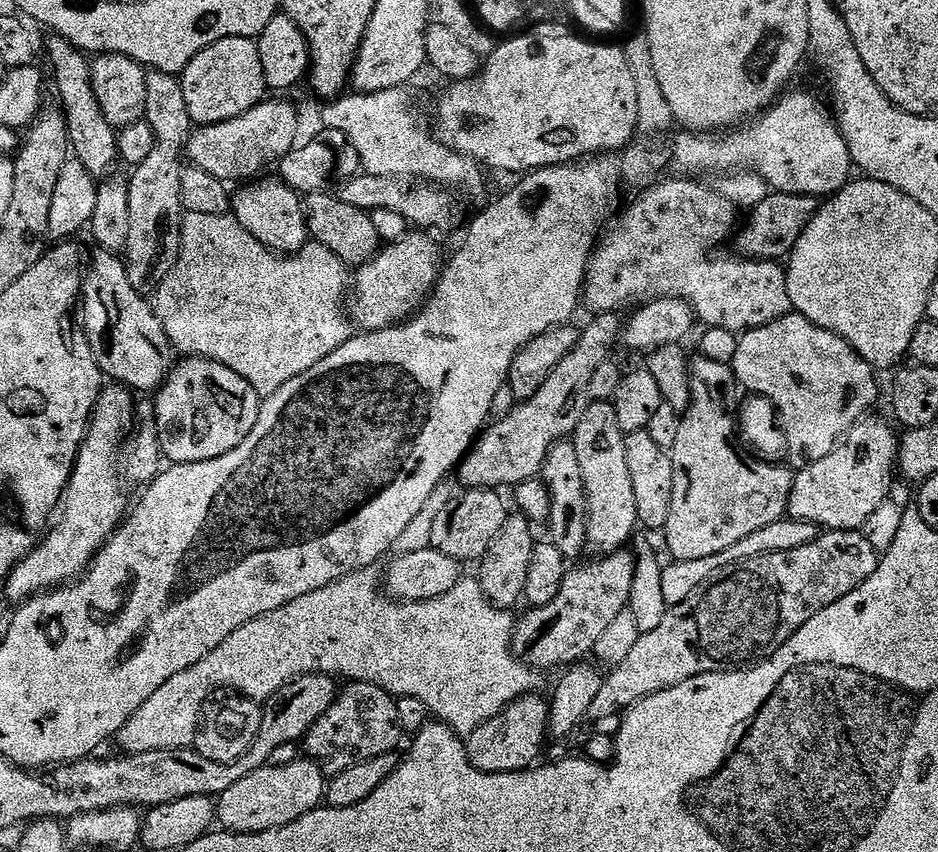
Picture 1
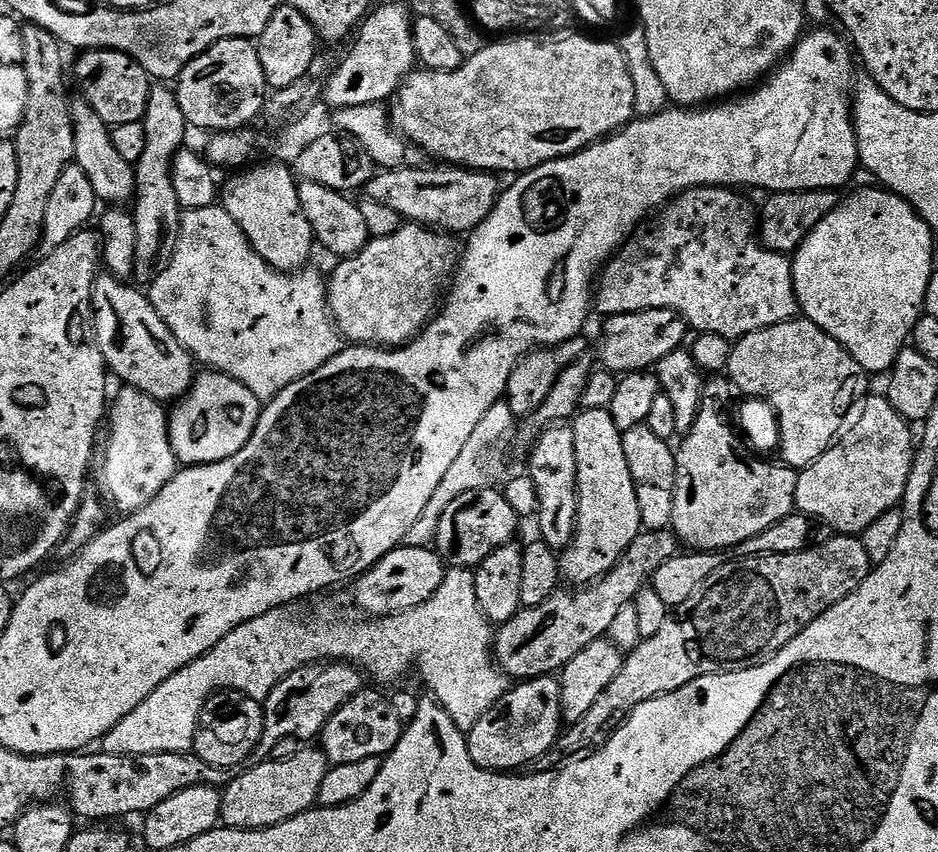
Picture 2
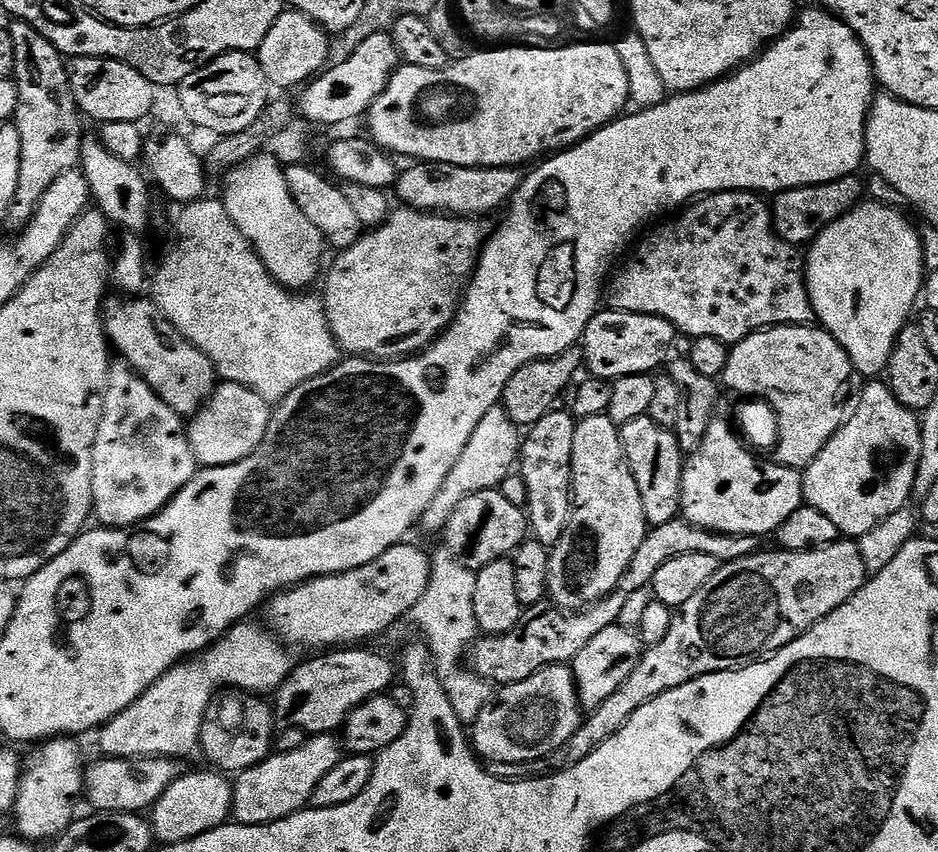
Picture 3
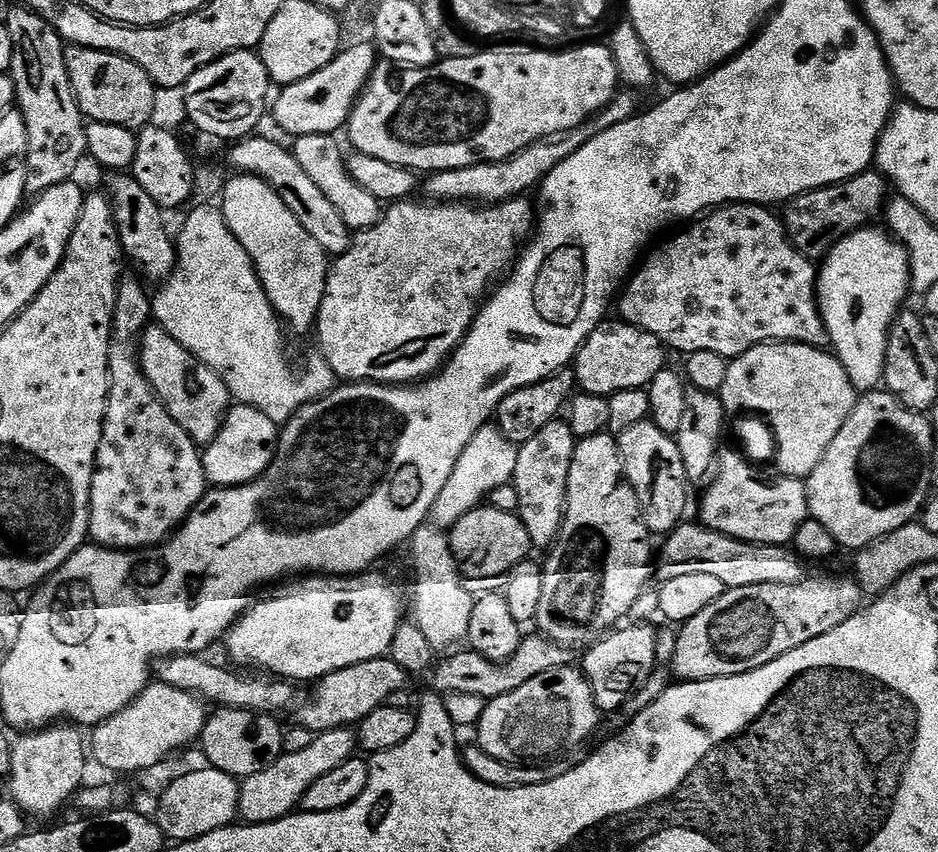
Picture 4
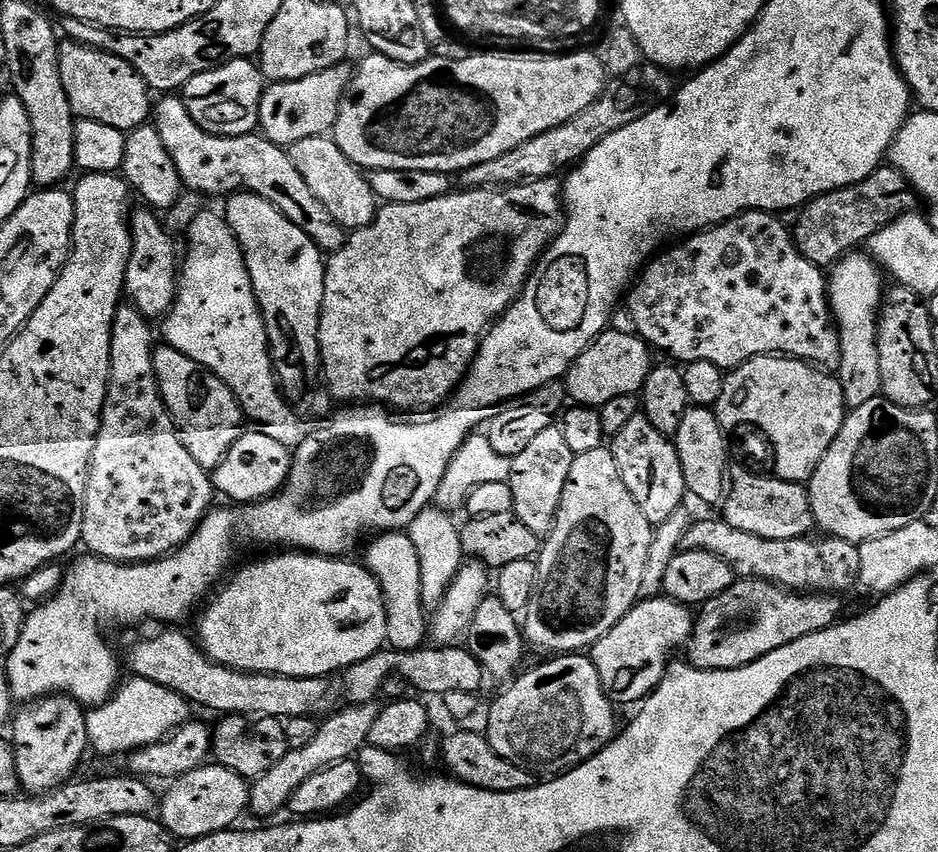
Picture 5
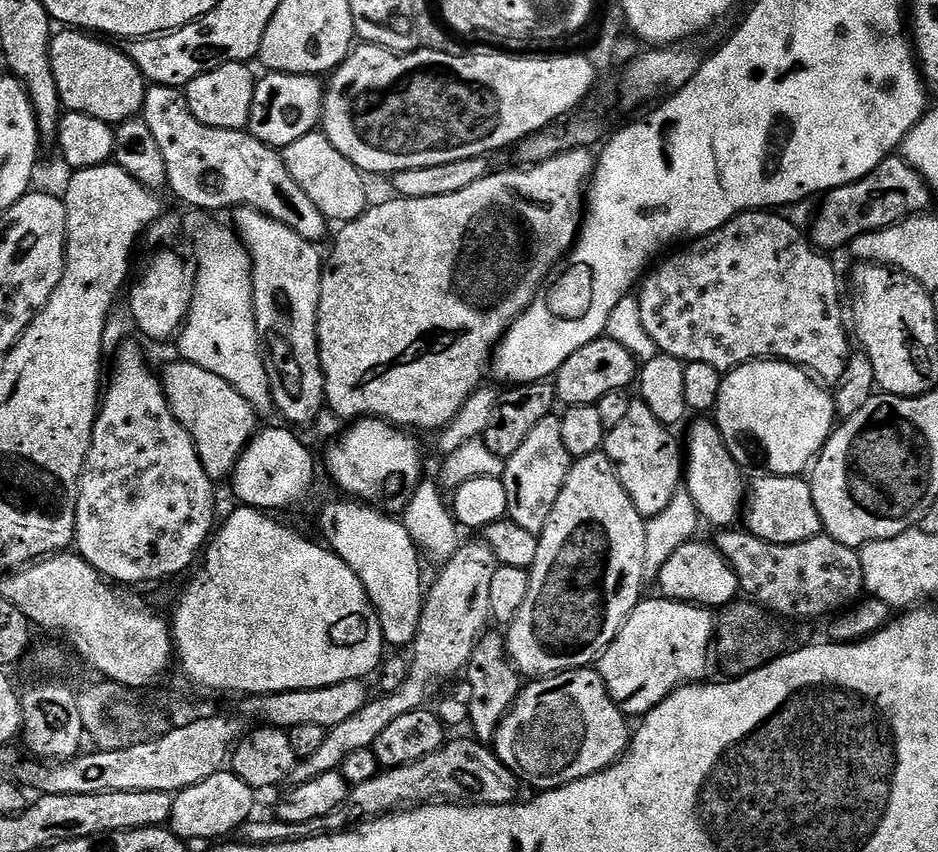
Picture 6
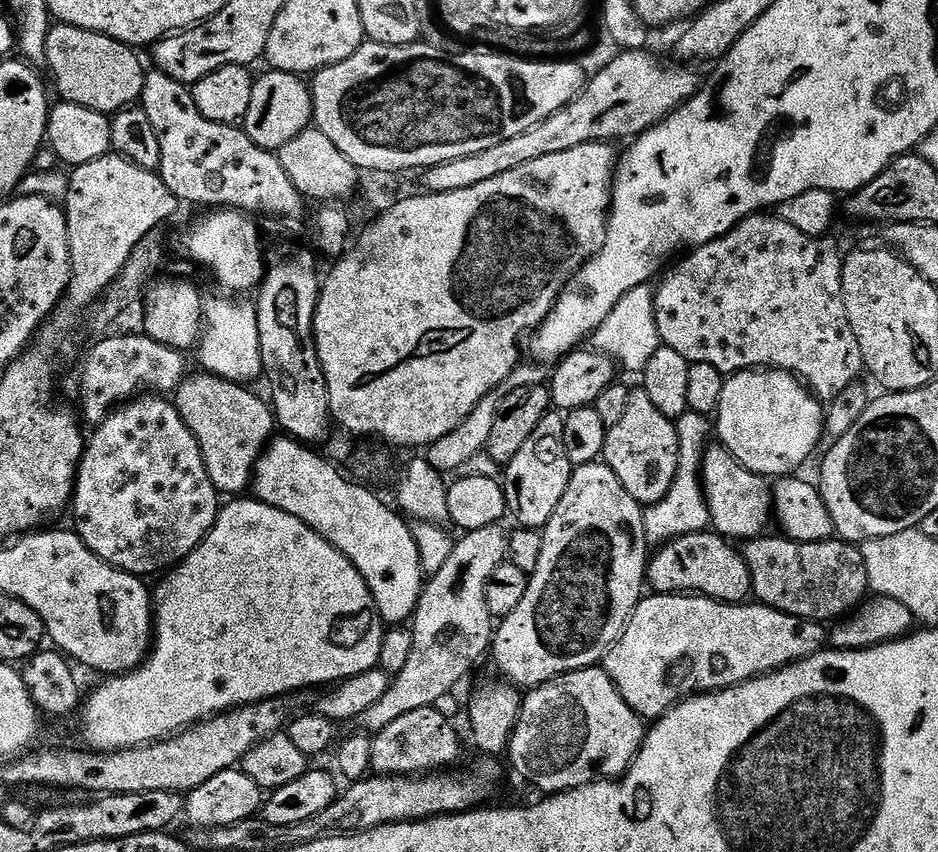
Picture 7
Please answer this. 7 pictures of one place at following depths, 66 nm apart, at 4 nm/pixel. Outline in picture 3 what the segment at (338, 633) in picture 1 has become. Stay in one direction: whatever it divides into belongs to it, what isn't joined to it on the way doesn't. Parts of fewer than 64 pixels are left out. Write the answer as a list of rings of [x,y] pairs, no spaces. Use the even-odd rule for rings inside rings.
[[[437,547],[436,552],[432,552],[430,559],[431,578],[428,583],[426,594],[422,594],[422,598],[412,607],[410,620],[413,620],[418,627],[424,631],[423,639],[426,641],[428,649],[432,651],[432,656],[436,660],[436,670],[440,673],[440,680],[444,683],[444,695],[450,698],[450,702],[454,706],[456,716],[460,723],[468,726],[478,718],[478,714],[483,710],[484,705],[490,699],[490,685],[487,680],[481,680],[475,672],[464,668],[460,665],[460,659],[465,659],[466,653],[469,651],[470,645],[477,639],[478,627],[476,625],[474,614],[474,588],[476,573],[462,570],[461,563],[458,562],[448,548]],[[252,623],[234,625],[203,654],[177,664],[161,680],[154,682],[138,702],[103,725],[98,732],[100,748],[104,751],[101,753],[121,760],[141,756],[185,758],[197,751],[200,723],[221,690],[239,690],[245,694],[275,693],[292,672],[294,659],[288,653],[291,651],[267,627],[259,628]]]

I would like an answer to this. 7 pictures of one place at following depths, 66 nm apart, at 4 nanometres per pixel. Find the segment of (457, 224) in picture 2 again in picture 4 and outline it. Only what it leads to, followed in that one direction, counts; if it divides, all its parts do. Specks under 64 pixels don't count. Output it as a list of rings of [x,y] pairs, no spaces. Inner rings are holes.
[[[620,90],[616,97],[607,104],[602,111],[591,116],[586,123],[579,128],[571,128],[568,132],[561,132],[547,140],[537,140],[528,148],[523,148],[518,154],[514,154],[508,160],[499,160],[489,164],[475,164],[465,168],[450,168],[444,171],[434,171],[427,177],[428,192],[436,202],[499,202],[502,200],[514,200],[528,194],[543,180],[544,176],[558,166],[574,150],[578,150],[590,138],[602,134],[610,126],[616,126],[618,122],[626,122],[632,116],[641,111],[642,105],[635,91]]]

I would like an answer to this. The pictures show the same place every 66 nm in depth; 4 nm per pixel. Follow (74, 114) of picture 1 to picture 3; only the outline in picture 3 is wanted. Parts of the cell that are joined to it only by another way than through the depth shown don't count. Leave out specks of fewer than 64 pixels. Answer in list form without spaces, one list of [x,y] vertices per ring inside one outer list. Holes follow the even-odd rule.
[[[85,135],[78,168],[84,173],[95,207],[103,212],[113,225],[121,224],[124,232],[144,234],[152,220],[152,192],[148,189],[149,181],[145,173],[141,169],[140,173],[136,167],[133,161],[123,160],[112,154],[101,142],[99,135]]]

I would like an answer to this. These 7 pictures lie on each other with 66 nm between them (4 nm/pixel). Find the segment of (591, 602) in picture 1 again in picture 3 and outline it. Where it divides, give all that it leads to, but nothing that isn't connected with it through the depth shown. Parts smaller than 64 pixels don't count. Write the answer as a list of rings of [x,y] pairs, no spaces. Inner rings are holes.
[[[683,518],[666,522],[666,526],[649,527],[642,546],[638,546],[638,554],[634,554],[634,562],[630,562],[626,574],[620,580],[619,589],[611,596],[602,598],[597,604],[589,604],[578,612],[561,610],[555,606],[537,606],[531,609],[509,632],[485,635],[471,645],[471,671],[481,680],[487,680],[489,685],[503,686],[522,682],[551,664],[568,664],[578,654],[578,650],[582,650],[582,646],[586,646],[590,638],[594,638],[594,634],[602,634],[602,630],[619,621],[626,598],[634,594],[634,590],[649,587],[654,574],[658,574],[658,569],[666,566],[670,558],[709,552],[724,552],[724,548],[720,548],[720,540],[708,540],[706,529],[696,528]]]

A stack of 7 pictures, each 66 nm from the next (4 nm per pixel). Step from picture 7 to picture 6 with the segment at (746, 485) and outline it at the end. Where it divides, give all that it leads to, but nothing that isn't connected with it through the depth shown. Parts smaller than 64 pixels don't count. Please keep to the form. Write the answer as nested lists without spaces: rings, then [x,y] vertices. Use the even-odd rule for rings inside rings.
[[[696,418],[688,428],[686,440],[686,467],[682,477],[694,506],[700,511],[700,519],[705,525],[713,524],[716,530],[724,530],[735,525],[742,516],[746,504],[746,480],[732,457],[729,445],[716,426],[715,419]]]

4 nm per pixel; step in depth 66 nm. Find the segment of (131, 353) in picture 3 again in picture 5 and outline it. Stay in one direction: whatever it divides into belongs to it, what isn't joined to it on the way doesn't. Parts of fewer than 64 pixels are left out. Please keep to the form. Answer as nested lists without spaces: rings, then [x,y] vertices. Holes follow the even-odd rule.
[[[167,346],[157,347],[152,357],[164,404],[176,423],[176,430],[186,450],[190,450],[190,458],[194,458],[194,462],[198,462],[198,466],[205,470],[214,470],[240,435],[240,423],[246,420],[236,395],[213,372],[194,362],[194,358],[186,358],[186,354],[178,350]]]

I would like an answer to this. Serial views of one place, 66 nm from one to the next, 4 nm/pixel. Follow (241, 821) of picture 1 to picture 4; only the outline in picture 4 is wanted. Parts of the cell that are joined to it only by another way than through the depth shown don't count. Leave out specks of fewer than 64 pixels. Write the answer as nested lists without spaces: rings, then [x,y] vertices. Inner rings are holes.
[[[351,727],[317,732],[306,750],[283,753],[270,766],[266,766],[266,770],[243,777],[239,819],[246,824],[265,824],[293,815],[301,807],[306,790],[310,790],[322,774],[330,774],[330,770],[338,770],[342,762],[353,759],[355,752],[352,751],[355,748],[358,748],[358,736]]]

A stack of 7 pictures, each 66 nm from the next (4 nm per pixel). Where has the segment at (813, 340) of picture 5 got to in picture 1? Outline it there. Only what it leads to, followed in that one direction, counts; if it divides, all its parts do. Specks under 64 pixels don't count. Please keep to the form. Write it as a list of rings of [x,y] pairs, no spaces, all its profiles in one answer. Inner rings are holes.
[[[696,178],[680,179],[684,180],[657,179],[649,183],[641,191],[645,192],[634,197],[632,205],[628,209],[625,207],[615,217],[611,227],[601,235],[596,251],[588,262],[582,293],[583,307],[588,307],[592,314],[617,313],[620,308],[631,309],[660,296],[678,296],[690,305],[701,325],[725,328],[737,334],[743,334],[749,328],[761,328],[789,315],[793,307],[788,289],[788,273],[777,261],[746,260],[739,254],[708,256],[719,244],[727,240],[729,243],[737,227],[738,210],[729,200],[722,198],[719,187],[699,184]]]

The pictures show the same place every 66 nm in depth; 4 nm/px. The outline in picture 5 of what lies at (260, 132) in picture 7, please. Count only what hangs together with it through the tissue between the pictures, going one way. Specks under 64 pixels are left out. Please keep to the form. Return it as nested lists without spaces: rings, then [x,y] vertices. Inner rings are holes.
[[[341,62],[333,68],[310,74],[301,80],[281,80],[272,82],[264,89],[260,103],[259,131],[270,142],[287,146],[302,142],[302,138],[314,138],[331,133],[336,126],[340,100],[348,89],[353,69]]]

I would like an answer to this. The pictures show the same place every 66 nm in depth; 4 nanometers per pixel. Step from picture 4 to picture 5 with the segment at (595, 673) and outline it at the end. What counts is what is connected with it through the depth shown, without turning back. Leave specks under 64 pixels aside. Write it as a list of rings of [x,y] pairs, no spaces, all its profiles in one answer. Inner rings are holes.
[[[657,598],[647,602],[637,603],[625,616],[603,636],[590,650],[592,665],[598,670],[598,678],[602,682],[605,694],[613,705],[632,704],[643,701],[657,691],[659,684],[664,678],[664,672],[668,668],[671,652],[675,648],[683,649],[692,639],[694,616],[691,616],[687,607],[671,602],[666,598]]]

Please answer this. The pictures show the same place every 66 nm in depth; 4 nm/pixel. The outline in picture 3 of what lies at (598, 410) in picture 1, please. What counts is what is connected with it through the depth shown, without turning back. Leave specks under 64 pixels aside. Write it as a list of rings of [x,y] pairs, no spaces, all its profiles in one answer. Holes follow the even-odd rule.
[[[608,415],[577,419],[572,455],[572,515],[562,538],[550,548],[548,596],[561,610],[578,612],[611,596],[620,586],[638,546],[646,538],[649,522],[642,514],[638,482],[624,461],[617,424]]]

